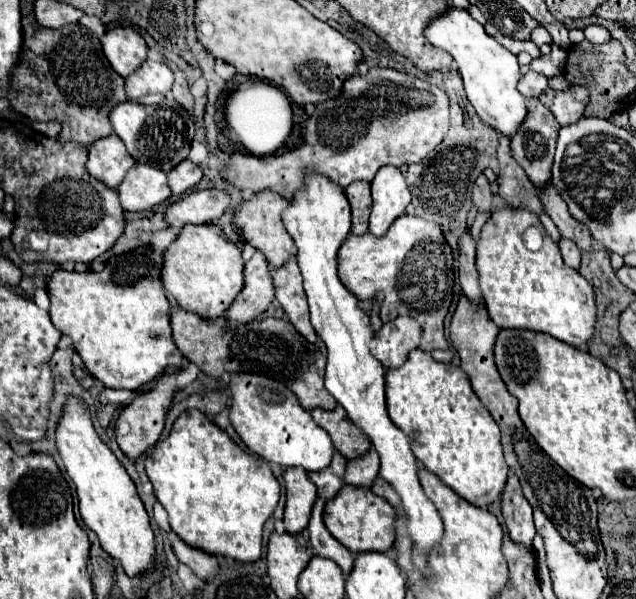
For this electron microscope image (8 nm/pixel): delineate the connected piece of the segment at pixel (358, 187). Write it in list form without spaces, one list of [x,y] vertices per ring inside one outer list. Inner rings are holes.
[[[353,182],[345,188],[345,194],[351,202],[351,212],[353,212],[353,224],[351,232],[361,236],[367,232],[369,226],[369,210],[371,210],[371,184],[369,182]]]

